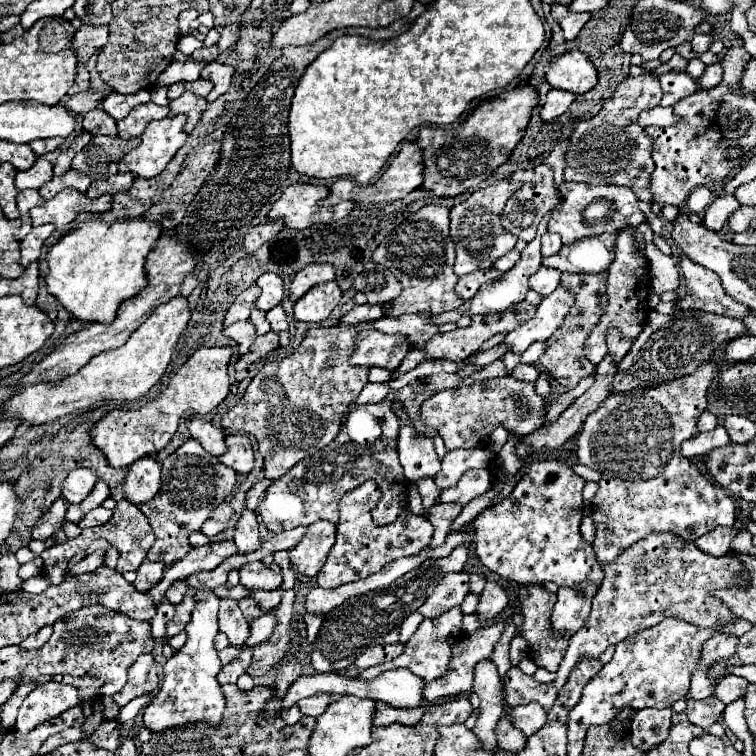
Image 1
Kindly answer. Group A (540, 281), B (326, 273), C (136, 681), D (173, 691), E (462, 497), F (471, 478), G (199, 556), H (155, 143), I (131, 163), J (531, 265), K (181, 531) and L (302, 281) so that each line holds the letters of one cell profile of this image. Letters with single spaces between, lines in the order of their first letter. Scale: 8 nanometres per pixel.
A
B L
C
D
E F
G
H I
J
K

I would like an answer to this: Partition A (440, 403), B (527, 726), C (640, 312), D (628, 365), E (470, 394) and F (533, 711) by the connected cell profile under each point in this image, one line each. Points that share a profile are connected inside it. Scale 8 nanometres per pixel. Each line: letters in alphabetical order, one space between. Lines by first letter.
A E
B F
C
D

